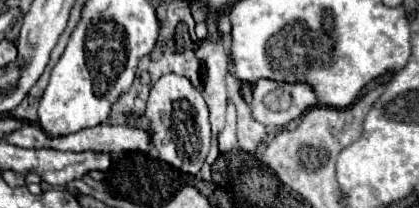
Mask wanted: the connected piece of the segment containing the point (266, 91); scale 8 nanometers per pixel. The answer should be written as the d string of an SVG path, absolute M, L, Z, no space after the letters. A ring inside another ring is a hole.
M259 80L253 88L253 118L265 126L285 126L289 124L291 120L303 116L309 108L317 106L319 100L317 100L317 94L315 90L305 84L305 82L295 82L295 84L289 84L289 82L277 82L277 80Z

